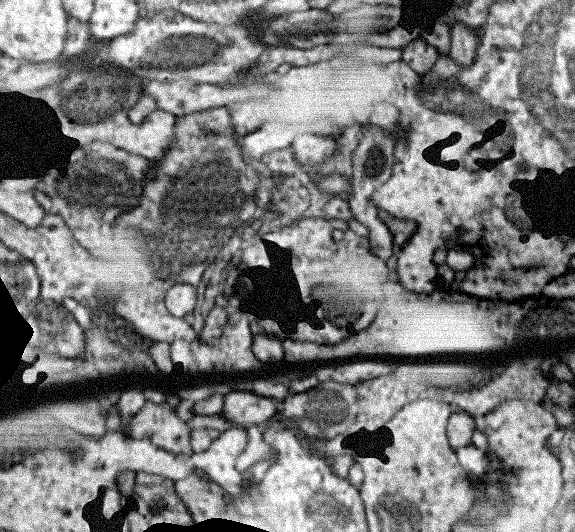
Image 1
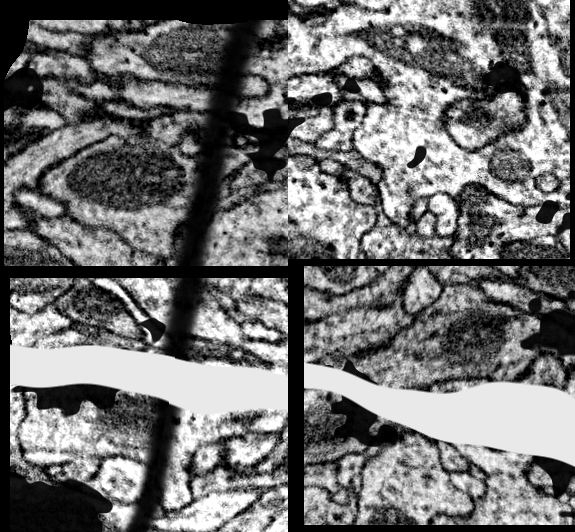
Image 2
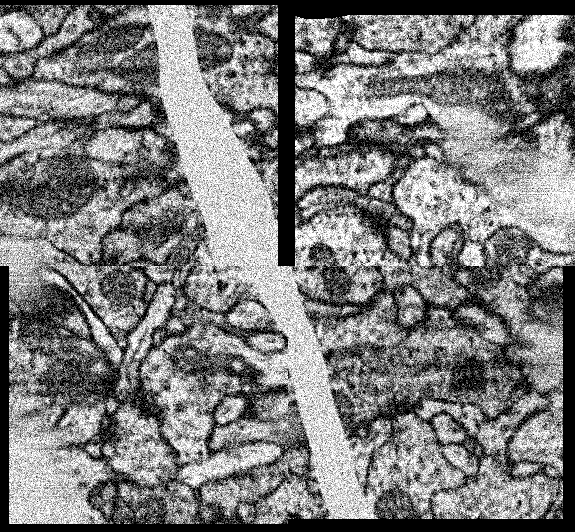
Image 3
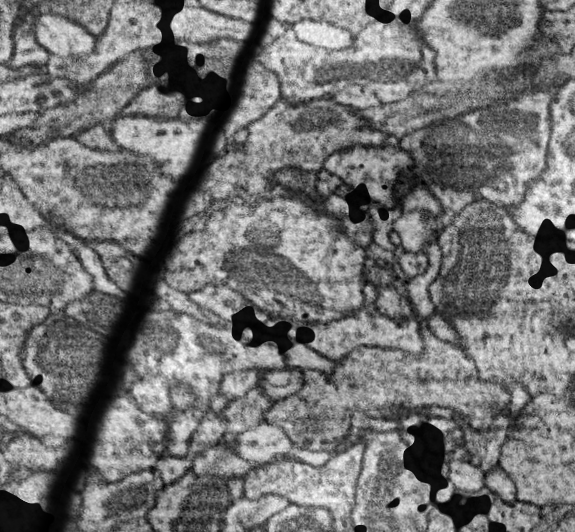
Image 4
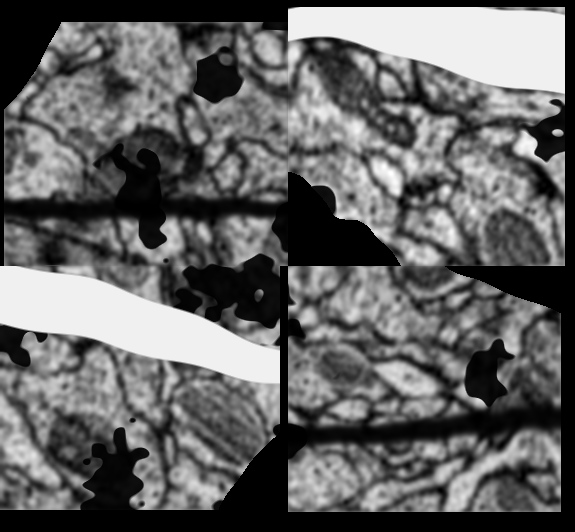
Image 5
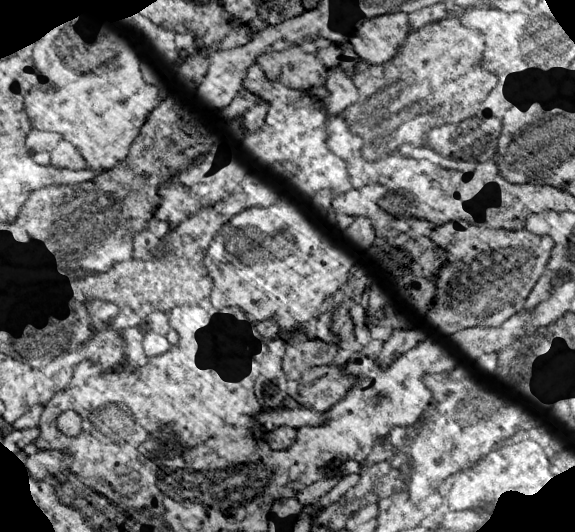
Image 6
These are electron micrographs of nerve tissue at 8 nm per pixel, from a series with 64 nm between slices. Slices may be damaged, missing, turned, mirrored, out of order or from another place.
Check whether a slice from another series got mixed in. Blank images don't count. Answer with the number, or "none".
none

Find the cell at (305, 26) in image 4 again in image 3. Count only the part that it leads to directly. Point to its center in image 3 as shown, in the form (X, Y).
(363, 58)

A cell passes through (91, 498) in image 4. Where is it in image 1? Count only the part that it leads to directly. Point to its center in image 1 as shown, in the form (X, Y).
(156, 508)

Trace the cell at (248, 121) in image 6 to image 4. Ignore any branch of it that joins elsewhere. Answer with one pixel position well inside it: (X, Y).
(236, 384)

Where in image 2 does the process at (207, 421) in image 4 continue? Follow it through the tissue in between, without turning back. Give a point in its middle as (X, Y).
(458, 333)

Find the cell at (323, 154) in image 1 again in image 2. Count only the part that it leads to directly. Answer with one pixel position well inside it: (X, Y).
(307, 91)

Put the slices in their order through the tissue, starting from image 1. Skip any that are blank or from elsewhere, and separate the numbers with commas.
1, 6, 2, 3, 5, 4

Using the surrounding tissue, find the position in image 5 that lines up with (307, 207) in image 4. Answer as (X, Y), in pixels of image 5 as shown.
(229, 253)

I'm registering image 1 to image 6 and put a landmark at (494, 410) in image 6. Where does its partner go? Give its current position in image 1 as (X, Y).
(194, 40)

